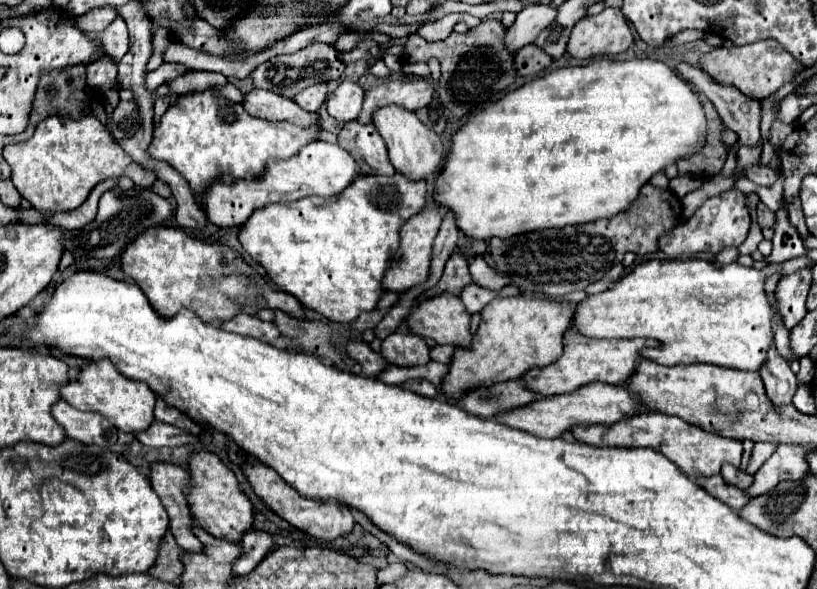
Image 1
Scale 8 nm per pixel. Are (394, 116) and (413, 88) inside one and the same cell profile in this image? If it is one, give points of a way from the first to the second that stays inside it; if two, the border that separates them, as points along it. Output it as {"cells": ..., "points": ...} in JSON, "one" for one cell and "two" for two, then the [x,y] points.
{"cells":"two","points":[[372,123],[374,113],[388,105],[399,105],[408,111],[414,112]]}

